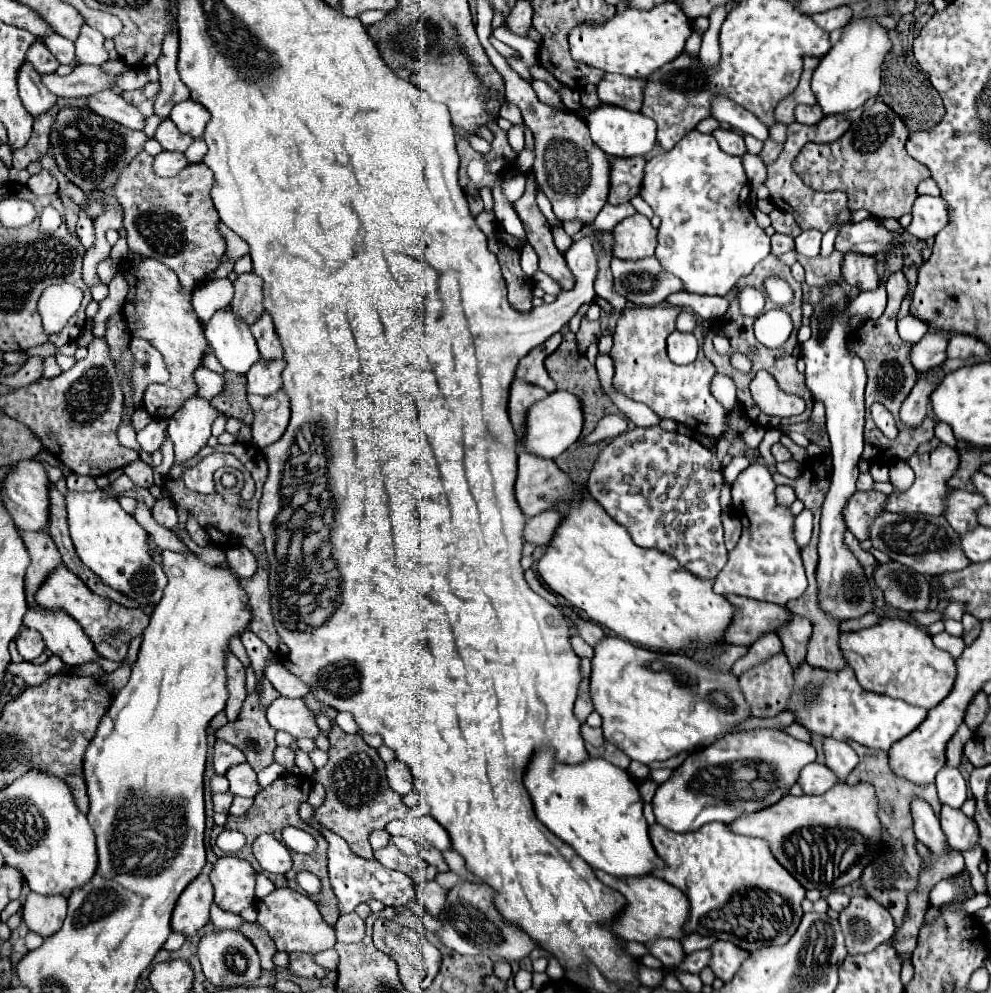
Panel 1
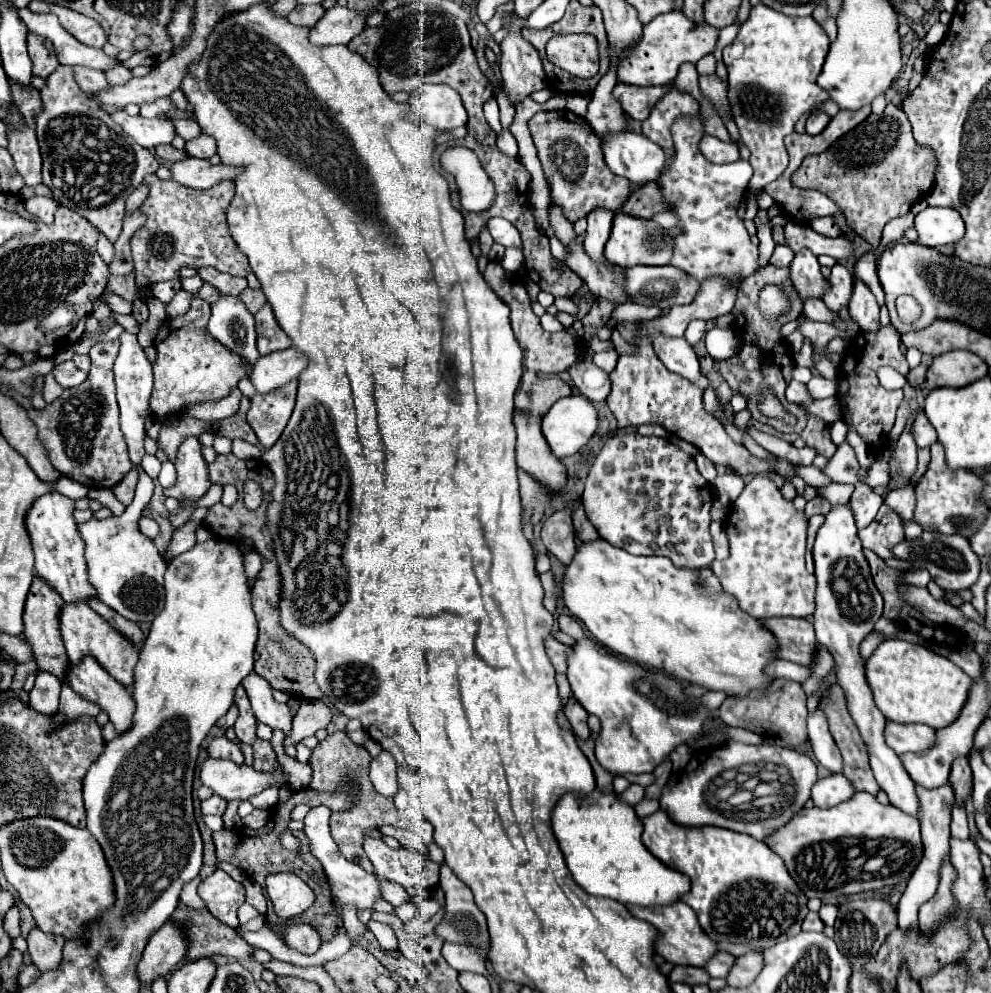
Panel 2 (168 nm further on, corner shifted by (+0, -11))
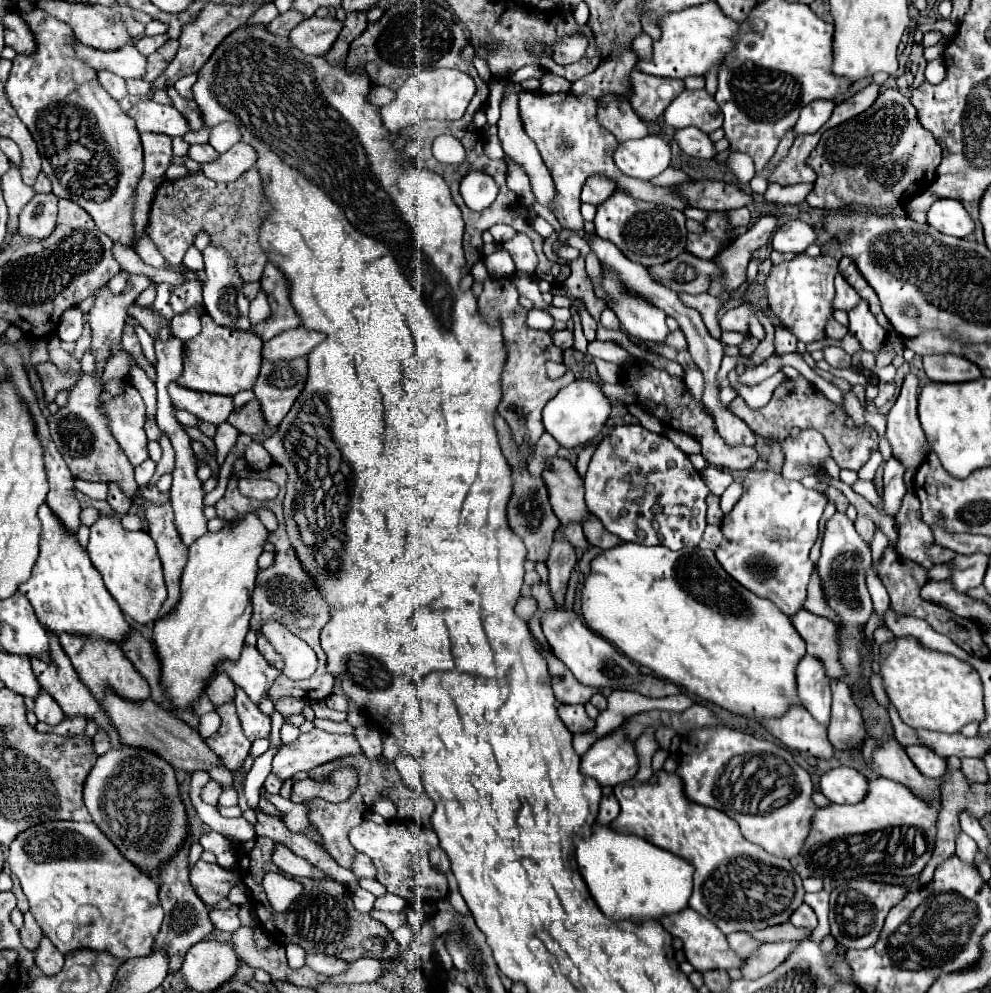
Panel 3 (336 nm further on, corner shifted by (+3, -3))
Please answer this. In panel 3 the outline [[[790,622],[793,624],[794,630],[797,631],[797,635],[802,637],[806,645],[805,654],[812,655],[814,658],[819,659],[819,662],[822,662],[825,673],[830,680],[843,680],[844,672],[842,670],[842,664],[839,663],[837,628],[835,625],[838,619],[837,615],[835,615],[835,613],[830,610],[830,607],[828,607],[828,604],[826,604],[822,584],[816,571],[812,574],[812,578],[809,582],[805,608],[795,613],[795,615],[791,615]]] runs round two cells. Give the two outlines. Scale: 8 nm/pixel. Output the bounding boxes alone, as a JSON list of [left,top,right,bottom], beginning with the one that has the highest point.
[[805,571,838,622],[790,608,844,680]]

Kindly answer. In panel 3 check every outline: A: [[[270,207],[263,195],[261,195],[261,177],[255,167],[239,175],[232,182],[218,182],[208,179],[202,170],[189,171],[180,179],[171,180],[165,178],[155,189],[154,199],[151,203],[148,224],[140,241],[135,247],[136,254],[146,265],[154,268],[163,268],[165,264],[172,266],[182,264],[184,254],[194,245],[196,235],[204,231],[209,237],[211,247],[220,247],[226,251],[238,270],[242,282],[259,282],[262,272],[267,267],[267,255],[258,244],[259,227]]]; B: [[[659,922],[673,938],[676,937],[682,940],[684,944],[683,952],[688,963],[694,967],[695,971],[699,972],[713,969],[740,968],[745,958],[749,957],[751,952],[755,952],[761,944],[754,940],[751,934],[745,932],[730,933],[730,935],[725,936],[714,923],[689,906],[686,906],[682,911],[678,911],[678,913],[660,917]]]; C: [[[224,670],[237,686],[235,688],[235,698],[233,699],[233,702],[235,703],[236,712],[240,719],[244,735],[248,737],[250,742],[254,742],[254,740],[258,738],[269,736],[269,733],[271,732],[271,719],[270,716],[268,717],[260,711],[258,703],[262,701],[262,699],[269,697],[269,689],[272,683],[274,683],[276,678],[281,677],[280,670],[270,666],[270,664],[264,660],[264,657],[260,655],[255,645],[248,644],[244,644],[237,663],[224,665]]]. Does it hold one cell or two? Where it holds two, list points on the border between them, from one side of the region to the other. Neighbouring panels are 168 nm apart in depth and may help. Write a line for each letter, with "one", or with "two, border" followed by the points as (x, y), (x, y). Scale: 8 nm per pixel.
A: two, border (145, 231), (147, 237), (167, 263)
B: two, border (727, 936), (726, 942), (728, 946), (744, 958)
C: two, border (237, 687), (247, 696), (257, 706)

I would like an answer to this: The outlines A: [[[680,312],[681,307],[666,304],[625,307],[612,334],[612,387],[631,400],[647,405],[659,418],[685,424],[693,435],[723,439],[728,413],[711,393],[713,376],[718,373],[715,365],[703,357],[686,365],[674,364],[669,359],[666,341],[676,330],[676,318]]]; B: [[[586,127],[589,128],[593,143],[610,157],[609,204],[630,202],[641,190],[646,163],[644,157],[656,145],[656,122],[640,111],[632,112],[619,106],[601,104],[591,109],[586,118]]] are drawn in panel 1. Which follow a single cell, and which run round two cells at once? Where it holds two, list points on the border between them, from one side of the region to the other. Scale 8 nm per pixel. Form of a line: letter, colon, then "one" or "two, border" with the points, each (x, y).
A: one
B: two, border (610, 157), (627, 158), (643, 157)

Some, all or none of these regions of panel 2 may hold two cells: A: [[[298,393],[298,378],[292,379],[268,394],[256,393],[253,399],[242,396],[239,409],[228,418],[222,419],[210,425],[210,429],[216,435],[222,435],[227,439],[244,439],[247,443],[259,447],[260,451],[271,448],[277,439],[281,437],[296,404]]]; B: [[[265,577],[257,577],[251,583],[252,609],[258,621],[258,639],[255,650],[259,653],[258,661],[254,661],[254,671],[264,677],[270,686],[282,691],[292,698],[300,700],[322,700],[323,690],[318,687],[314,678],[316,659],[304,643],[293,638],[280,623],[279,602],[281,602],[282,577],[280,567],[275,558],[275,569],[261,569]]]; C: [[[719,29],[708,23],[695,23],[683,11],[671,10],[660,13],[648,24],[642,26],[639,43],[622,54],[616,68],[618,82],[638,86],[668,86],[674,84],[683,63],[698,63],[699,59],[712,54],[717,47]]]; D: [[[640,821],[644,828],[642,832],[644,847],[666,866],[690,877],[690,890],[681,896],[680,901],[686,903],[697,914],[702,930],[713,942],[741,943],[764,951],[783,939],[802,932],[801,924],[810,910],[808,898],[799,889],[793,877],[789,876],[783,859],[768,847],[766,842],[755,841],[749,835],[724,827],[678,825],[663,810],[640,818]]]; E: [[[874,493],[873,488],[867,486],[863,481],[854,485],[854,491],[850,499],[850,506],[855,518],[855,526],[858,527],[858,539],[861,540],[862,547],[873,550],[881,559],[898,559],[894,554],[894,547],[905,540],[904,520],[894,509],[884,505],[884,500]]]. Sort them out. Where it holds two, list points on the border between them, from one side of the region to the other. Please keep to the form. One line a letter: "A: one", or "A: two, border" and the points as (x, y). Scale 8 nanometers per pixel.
A: two, border (250, 399), (249, 408), (245, 415), (246, 421), (256, 434), (260, 444), (266, 449)
B: one
C: one
D: one
E: two, border (883, 503), (874, 518), (866, 526), (858, 530)

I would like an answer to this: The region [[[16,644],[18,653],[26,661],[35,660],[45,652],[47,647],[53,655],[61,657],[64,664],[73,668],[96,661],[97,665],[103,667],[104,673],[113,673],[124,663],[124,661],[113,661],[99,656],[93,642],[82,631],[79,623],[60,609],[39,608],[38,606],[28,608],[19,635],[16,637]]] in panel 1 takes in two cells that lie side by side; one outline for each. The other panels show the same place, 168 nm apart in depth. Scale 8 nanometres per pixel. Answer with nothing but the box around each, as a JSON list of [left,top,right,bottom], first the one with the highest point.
[[22,606,124,673],[16,627,45,661]]

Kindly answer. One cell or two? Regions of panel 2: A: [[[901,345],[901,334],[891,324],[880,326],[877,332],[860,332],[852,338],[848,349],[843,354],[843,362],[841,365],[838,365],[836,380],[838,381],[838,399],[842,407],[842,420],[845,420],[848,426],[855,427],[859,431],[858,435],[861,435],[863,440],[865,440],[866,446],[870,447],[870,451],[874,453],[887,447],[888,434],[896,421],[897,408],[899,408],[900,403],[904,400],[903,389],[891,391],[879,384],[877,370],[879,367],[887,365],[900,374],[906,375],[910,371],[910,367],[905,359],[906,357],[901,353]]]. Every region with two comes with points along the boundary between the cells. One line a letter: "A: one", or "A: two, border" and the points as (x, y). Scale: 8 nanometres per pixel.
A: one

